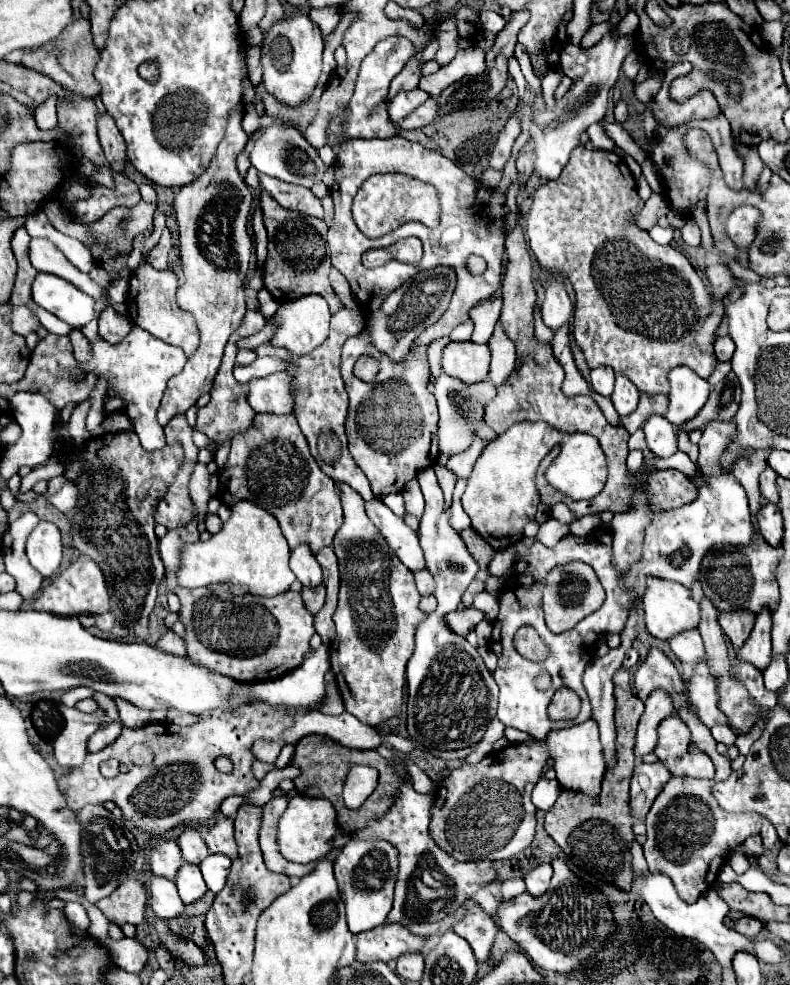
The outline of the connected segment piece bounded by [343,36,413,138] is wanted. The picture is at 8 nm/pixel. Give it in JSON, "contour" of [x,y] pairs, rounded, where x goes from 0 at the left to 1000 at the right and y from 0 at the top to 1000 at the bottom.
{"contour":[[[497,37],[497,39],[487,39],[485,43],[480,43],[472,49],[472,53],[462,57],[457,71],[454,71],[449,95],[442,104],[442,110],[437,112],[434,132],[439,140],[495,140],[503,136],[503,128],[497,128],[495,122],[490,120],[490,108],[485,102],[492,93],[495,81],[508,73],[508,69],[520,59],[520,55],[523,55],[523,45],[515,39]]]}

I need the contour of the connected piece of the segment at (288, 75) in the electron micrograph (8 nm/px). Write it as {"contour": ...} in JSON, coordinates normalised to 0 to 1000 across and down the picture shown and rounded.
{"contour":[[[366,16],[346,24],[346,28],[333,35],[330,43],[333,85],[338,93],[363,108],[378,108],[389,104],[406,77],[406,55],[409,39],[391,16]]]}

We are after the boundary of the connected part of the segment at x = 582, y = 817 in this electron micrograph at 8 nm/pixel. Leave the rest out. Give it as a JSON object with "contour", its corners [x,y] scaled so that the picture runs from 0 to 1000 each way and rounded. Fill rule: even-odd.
{"contour":[[[784,678],[776,686],[778,694],[778,737],[781,737],[781,774],[776,780],[766,782],[761,804],[756,810],[748,810],[738,804],[713,800],[705,814],[695,820],[690,828],[690,843],[715,865],[715,869],[733,879],[735,883],[763,891],[766,897],[773,897],[789,906],[799,904],[801,885],[799,885],[799,857],[801,857],[801,828],[796,820],[796,792],[801,786],[804,774],[804,741],[814,725],[814,713],[799,701],[799,686],[794,680]]]}

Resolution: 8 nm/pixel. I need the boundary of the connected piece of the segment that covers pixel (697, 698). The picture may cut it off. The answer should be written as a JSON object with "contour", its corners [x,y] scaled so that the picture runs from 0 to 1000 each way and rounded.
{"contour":[[[895,672],[880,676],[880,684],[870,694],[875,721],[887,729],[887,733],[900,739],[905,735],[920,735],[920,729],[905,713],[905,688],[897,682]]]}

